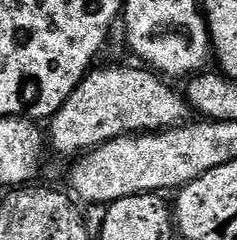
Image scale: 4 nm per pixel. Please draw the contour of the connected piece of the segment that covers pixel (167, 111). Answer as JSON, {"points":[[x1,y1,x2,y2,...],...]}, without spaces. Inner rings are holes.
{"points":[[96,68,88,72,65,104,50,118,50,148,52,145,61,156,75,159,118,137,158,133,161,129,184,124,189,114,186,96,182,92,174,93,166,85,168,82,150,68,139,68,143,69]]}

